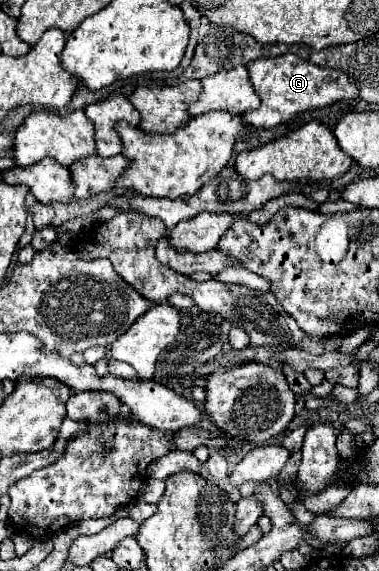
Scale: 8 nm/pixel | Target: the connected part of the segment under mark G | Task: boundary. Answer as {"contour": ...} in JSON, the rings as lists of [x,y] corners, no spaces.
{"contour":[[[292,52],[276,58],[256,60],[254,64],[248,64],[248,72],[262,104],[258,110],[244,112],[242,118],[256,128],[276,128],[300,112],[326,108],[336,104],[338,100],[360,100],[360,90],[354,88],[346,72],[332,68],[318,68],[318,64],[310,64],[308,60]]]}

